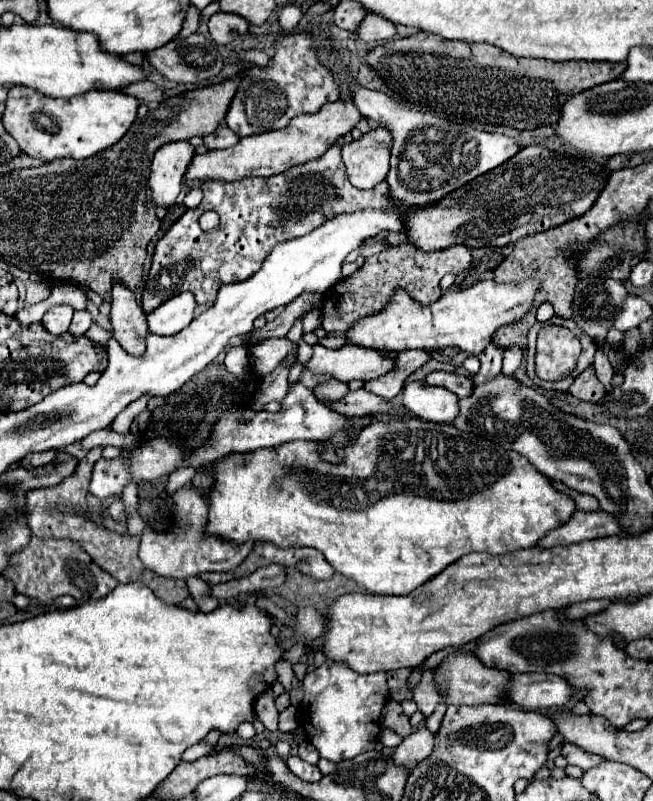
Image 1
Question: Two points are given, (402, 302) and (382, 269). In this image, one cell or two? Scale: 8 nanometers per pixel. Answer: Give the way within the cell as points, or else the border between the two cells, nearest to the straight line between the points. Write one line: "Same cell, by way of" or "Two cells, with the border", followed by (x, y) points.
Two cells, with the border (365, 317), (378, 314), (384, 309), (394, 291), (400, 287), (405, 288), (414, 299), (423, 304), (437, 301), (441, 294)

